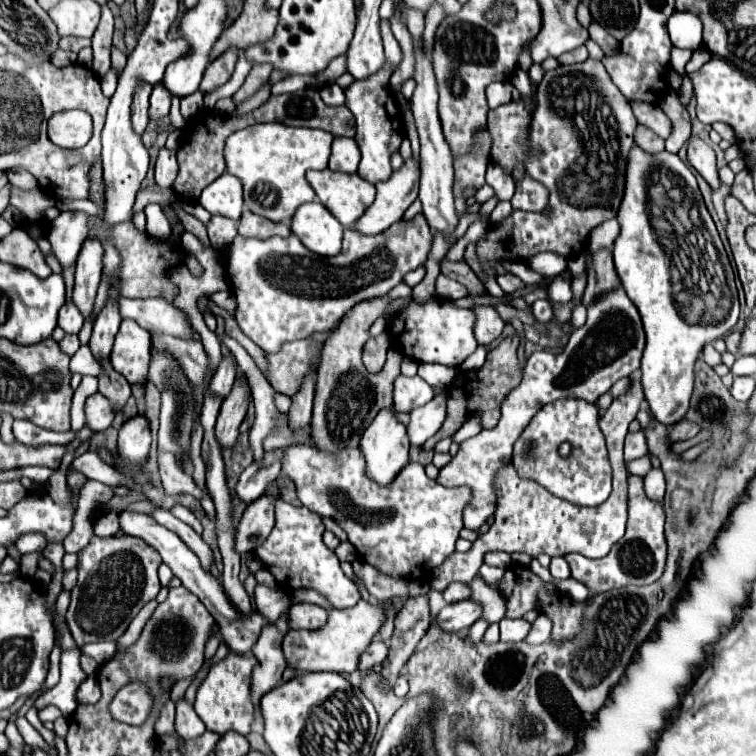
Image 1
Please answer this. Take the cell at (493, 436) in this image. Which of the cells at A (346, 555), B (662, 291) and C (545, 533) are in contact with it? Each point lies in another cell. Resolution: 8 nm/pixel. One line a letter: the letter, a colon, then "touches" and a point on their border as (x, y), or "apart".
A: apart
B: touches (641, 321)
C: touches (493, 485)

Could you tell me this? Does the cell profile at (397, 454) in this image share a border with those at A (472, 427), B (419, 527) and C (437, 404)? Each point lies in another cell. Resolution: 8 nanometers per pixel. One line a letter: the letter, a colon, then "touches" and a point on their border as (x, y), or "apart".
A: apart
B: touches (373, 478)
C: touches (408, 436)

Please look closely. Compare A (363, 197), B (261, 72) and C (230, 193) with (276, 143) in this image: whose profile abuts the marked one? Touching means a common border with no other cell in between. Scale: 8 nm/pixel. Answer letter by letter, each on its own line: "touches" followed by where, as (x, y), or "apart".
A: touches (308, 181)
B: apart
C: touches (241, 186)

